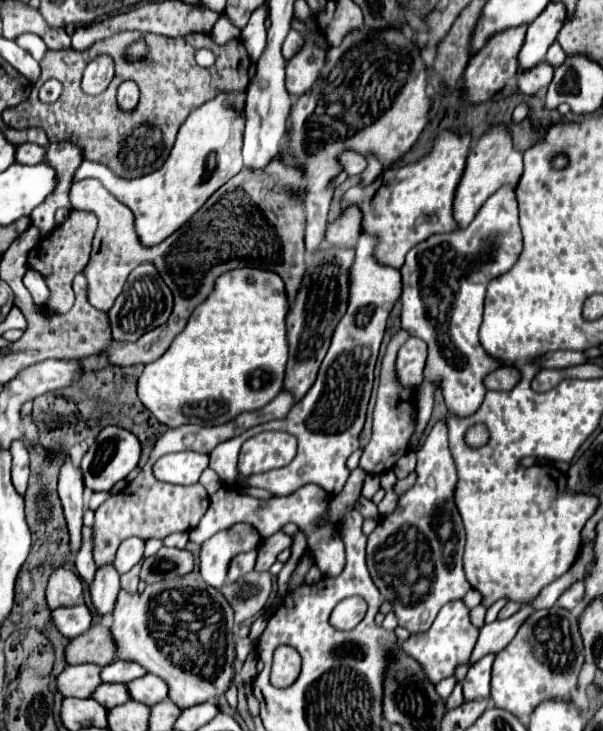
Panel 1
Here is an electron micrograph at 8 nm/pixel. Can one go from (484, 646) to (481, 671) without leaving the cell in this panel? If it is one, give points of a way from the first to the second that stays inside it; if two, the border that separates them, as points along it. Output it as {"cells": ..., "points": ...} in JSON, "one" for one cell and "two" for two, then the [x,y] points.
{"cells":"two","points":[[460,682],[467,676],[469,669],[475,663],[477,663],[478,660],[481,660],[483,657],[485,657],[485,655],[493,654],[495,656]]}

